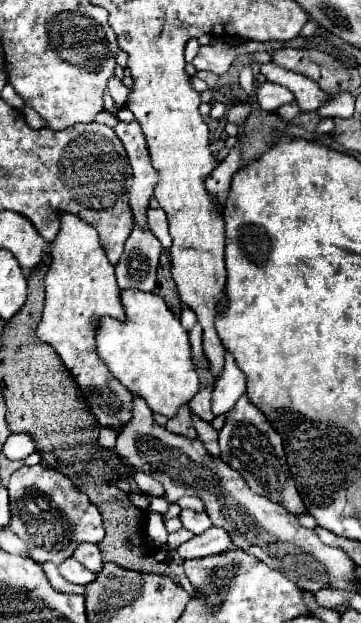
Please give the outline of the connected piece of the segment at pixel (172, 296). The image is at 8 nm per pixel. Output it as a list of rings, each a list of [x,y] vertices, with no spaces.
[[[162,256],[160,260],[162,264],[162,270],[160,270],[160,276],[158,276],[158,284],[156,284],[156,292],[158,296],[162,296],[168,304],[168,308],[178,308],[180,306],[180,298],[178,298],[178,292],[176,292],[176,286],[174,286],[174,280],[172,280],[172,274],[170,274],[170,258],[168,256]]]

